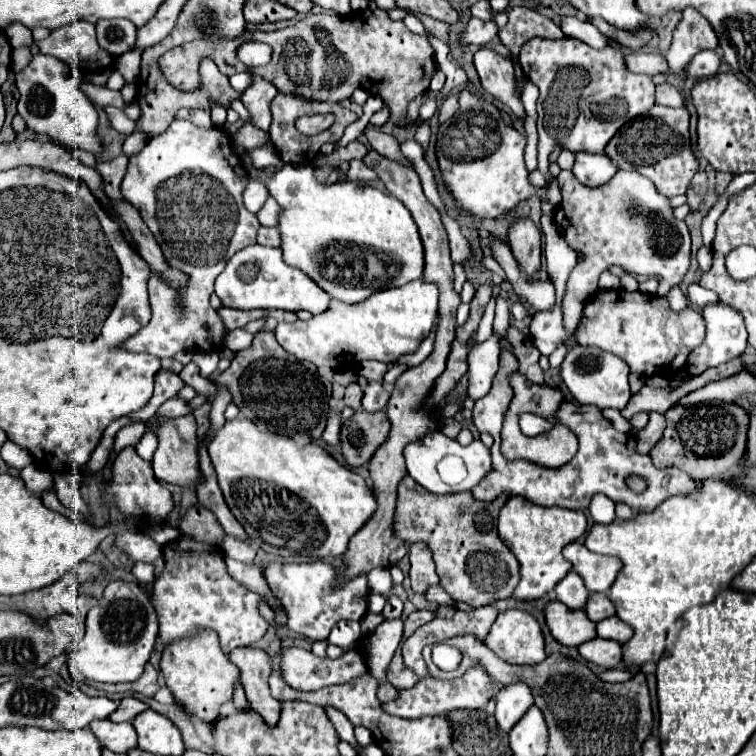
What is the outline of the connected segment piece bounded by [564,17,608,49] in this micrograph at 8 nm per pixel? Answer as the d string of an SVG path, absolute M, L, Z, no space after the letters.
M566 17L564 29L566 29L566 37L580 39L594 49L604 49L608 45L608 37L602 35L590 21L578 21L574 17Z

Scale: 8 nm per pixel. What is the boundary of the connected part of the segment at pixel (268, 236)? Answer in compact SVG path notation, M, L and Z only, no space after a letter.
M262 227L262 229L258 231L258 243L260 243L260 245L278 247L278 229L276 229L276 227L272 227L272 229Z

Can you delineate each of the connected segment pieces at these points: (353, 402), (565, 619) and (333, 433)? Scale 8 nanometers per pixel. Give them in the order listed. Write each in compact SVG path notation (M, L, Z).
M350 383L348 387L346 387L346 397L344 397L344 401L346 401L346 405L348 407L352 407L352 409L356 409L356 411L360 411L362 409L362 387L358 385L358 383Z
M552 601L544 609L546 623L554 639L566 647L578 647L592 641L596 635L596 623L586 617L584 609L568 609L564 603Z
M332 415L328 419L328 425L326 425L322 439L326 441L326 445L338 445L338 433L340 433L340 419L336 415Z

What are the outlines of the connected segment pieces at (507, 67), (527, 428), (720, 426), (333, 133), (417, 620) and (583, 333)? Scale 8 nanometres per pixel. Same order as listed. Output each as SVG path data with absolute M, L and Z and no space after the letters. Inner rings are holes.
M482 47L474 55L474 65L482 83L482 89L502 101L506 107L512 109L512 113L520 119L526 119L524 105L520 101L520 91L516 87L514 79L514 65L508 57L496 55L492 49Z
M531 413L522 414L519 419L519 424L522 432L527 436L537 436L541 433L548 432L553 427L552 423L537 415L529 416L525 419L525 414Z
M708 401L708 403L698 403L698 405L676 405L666 413L668 427L664 431L664 437L658 441L658 445L650 451L650 457L656 467L682 467L688 471L694 479L704 481L710 477L720 477L724 475L730 467L738 465L742 461L742 451L746 451L746 411L738 407L736 403L724 403L724 401Z
M278 93L272 103L270 103L270 111L272 113L272 122L270 125L270 139L278 157L284 161L284 163L292 163L292 165L302 165L302 163L312 163L314 157L318 155L320 151L320 145L324 143L336 143L344 129L354 123L358 119L356 113L352 113L350 109L342 107L340 103L332 103L332 101L306 101L302 97L296 97L296 95L284 95L284 93ZM314 113L334 113L336 115L336 123L334 127L330 127L330 131L324 131L324 133L317 134L316 137L304 137L302 133L298 133L292 125L294 119L302 117L302 115L314 115Z
M422 609L422 611L414 611L406 621L404 621L404 637L402 637L402 641L404 639L408 639L420 625L424 625L424 623L428 623L428 621L432 621L436 617L436 613L434 611L430 611L430 609Z
M624 289L596 291L584 305L582 319L574 331L574 337L578 345L606 349L624 359L630 371L652 377L666 371L674 373L684 367L688 353L704 339L704 319L690 307L682 313L674 313L668 307L668 301L658 299L656 295L646 295L640 291L628 293ZM676 357L680 357L680 361L674 365L672 361Z

